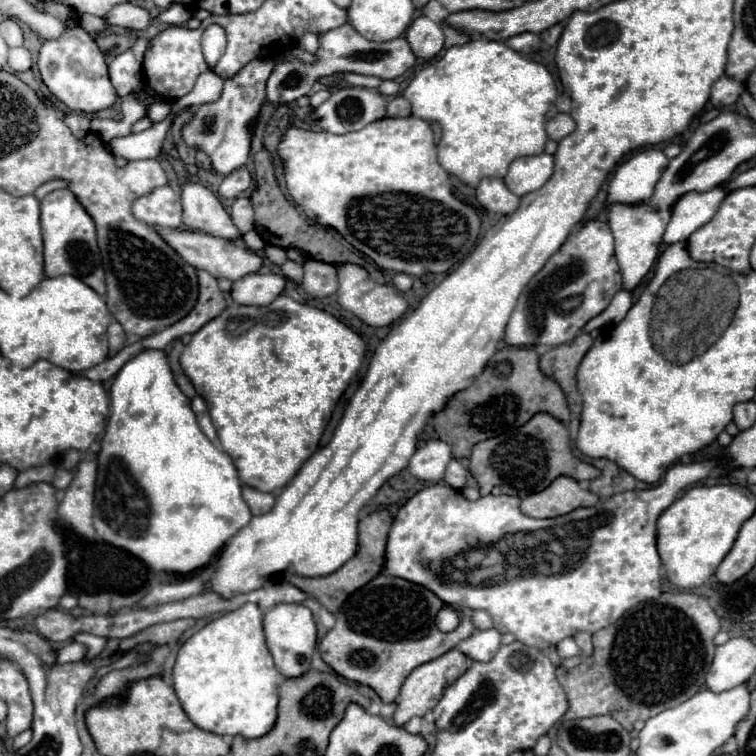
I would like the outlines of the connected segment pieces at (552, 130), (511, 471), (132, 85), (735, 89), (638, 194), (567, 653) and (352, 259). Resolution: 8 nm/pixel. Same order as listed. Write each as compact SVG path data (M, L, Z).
M557 114L555 118L551 118L547 122L547 136L551 140L555 140L555 142L559 142L561 138L565 138L573 130L575 130L575 120L569 114Z
M545 412L535 414L513 436L495 436L475 444L469 458L469 472L477 480L483 496L491 494L491 490L497 486L503 494L517 498L545 490L559 476L571 476L577 482L593 480L599 476L599 470L591 464L589 470L581 470L581 462L571 454L567 428Z
M131 50L119 54L109 64L109 78L111 78L111 84L119 98L123 98L123 96L131 94L135 88L139 88L143 74L141 74L141 66L135 60Z
M721 76L711 88L711 104L713 106L733 106L743 94L743 90L745 86L741 82L735 82L735 78Z
M651 146L635 151L629 156L629 160L625 160L617 168L607 190L607 202L635 204L649 200L667 164L667 156L658 147Z
M565 638L565 640L561 640L557 644L557 652L559 652L561 658L571 658L571 656L579 654L579 648L577 648L577 644L575 644L573 638Z
M265 148L259 150L255 154L255 182L257 182L257 190L251 196L251 204L255 210L255 230L257 234L273 246L279 248L299 248L303 250L309 258L313 260L321 260L321 262L329 262L329 264L363 264L363 258L355 252L351 252L349 248L345 248L341 244L341 238L337 236L337 232L333 232L331 228L323 228L323 226L315 226L309 220L305 220L295 206L283 196L277 178L275 178L275 166L273 166L273 158L271 152L267 152Z

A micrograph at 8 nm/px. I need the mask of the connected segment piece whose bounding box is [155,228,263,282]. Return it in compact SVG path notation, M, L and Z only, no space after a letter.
M155 228L163 240L191 266L199 268L199 270L207 270L209 274L213 274L215 278L227 278L231 282L237 282L239 278L247 276L247 274L253 274L253 272L259 272L259 268L263 266L263 258L245 248L245 246L237 246L235 242L231 240L223 240L223 238L215 238L215 236L209 236L209 234L203 234L203 232L189 232L189 230L161 230L161 228Z

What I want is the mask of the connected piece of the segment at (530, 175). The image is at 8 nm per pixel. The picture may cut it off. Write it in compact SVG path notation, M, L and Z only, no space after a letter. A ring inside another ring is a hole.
M543 152L529 158L517 158L509 166L505 184L513 194L523 196L527 192L539 190L539 186L543 186L547 178L551 178L551 174L553 174L553 156Z

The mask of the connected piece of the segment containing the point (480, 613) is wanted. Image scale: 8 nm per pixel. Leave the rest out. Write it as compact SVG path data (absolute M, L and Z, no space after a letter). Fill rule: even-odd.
M475 610L475 612L471 612L471 620L473 620L473 624L475 624L477 630L489 630L489 628L493 628L491 616L489 616L485 610Z

